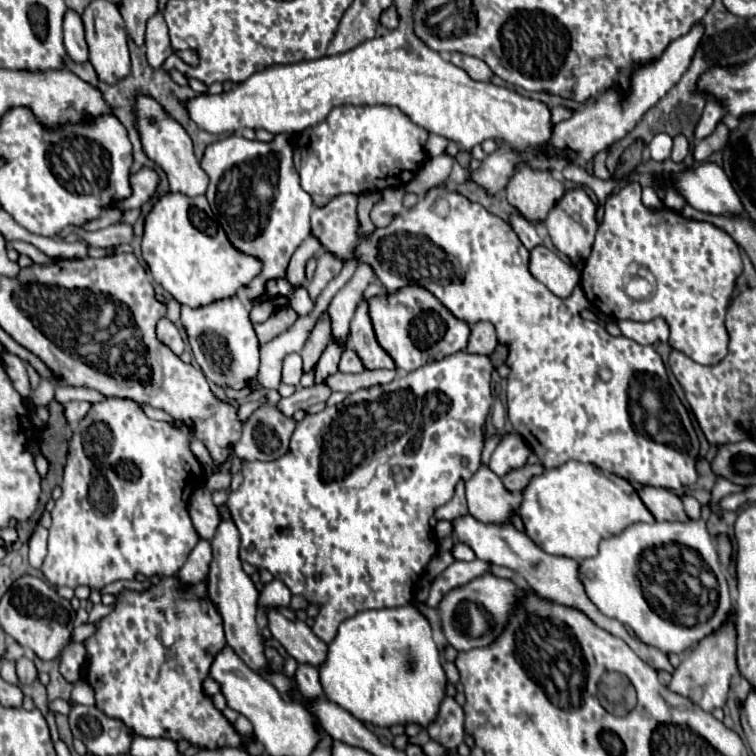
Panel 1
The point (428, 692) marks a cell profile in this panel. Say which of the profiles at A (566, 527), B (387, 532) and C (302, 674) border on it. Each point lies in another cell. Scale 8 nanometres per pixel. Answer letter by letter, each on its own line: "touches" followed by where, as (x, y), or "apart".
A: apart
B: touches (364, 610)
C: touches (321, 685)

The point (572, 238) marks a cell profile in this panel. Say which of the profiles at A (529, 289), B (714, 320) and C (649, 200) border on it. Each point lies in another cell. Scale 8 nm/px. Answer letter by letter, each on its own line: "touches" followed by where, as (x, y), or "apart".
A: apart
B: touches (592, 243)
C: apart

